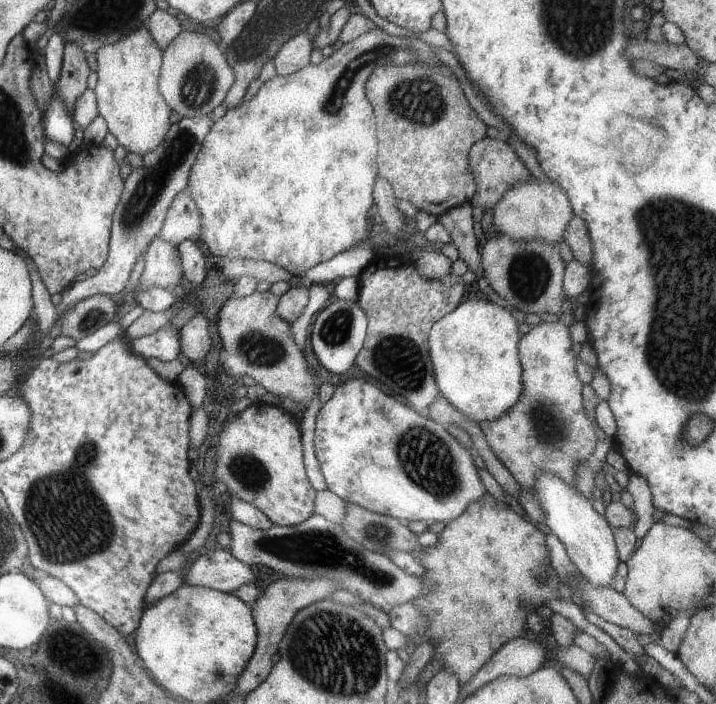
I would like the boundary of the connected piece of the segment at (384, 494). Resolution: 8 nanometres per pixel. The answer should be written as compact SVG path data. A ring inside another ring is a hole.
M354 378L354 380L348 380L348 382L342 382L341 385L335 388L332 397L320 407L318 414L315 418L315 453L316 458L320 461L320 468L325 478L327 487L340 498L343 498L347 503L361 506L366 510L381 514L388 515L400 520L426 520L428 523L431 522L445 522L449 523L451 520L458 518L459 514L462 514L466 507L475 500L482 498L482 495L486 493L480 476L478 476L478 470L474 465L474 456L470 454L469 450L464 449L458 440L450 435L446 431L446 426L440 423L432 421L425 414L418 413L410 410L405 400L398 400L398 397L393 394L384 394L378 386L374 386L364 380L364 378Z

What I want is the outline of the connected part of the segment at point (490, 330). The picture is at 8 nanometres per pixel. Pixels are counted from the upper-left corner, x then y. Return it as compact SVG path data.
M472 299L461 302L429 332L430 356L440 394L478 424L497 419L522 394L519 325L518 314L508 306Z

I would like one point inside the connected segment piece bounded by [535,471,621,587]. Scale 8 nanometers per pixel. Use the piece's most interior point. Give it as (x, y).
(589, 539)

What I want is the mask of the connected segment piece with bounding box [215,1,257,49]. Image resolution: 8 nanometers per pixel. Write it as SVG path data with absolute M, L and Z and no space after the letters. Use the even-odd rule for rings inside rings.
M246 1L229 10L223 19L215 26L221 38L221 45L227 49L233 43L249 20L256 14L257 2Z

